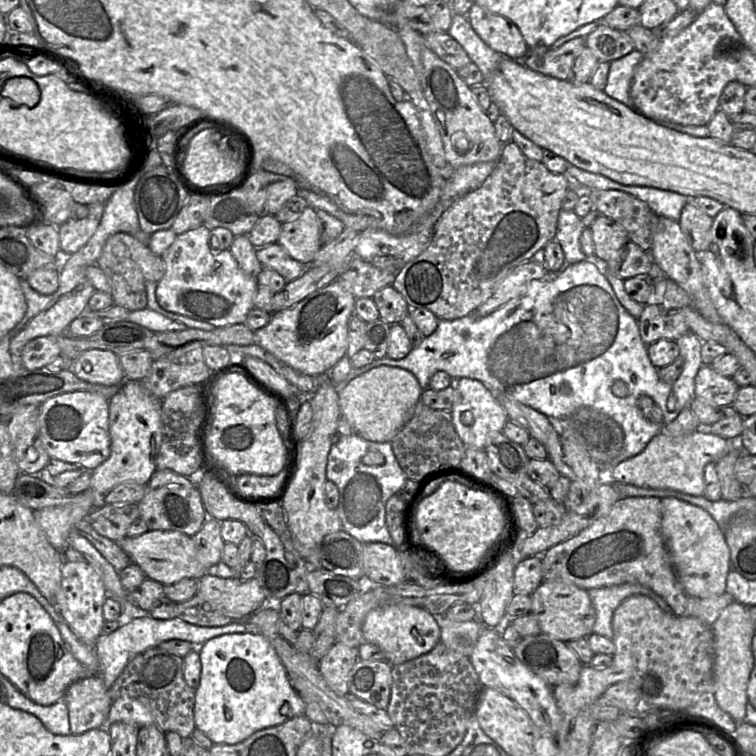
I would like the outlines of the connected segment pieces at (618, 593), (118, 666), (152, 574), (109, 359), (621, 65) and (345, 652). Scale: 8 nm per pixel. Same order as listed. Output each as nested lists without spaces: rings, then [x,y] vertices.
[[[625,583],[621,585],[592,588],[587,590],[596,611],[596,621],[593,632],[613,639],[612,619],[615,610],[628,597],[635,594],[645,594],[656,601],[661,607],[672,613],[671,608],[663,598],[653,590],[638,584]]]
[[[141,616],[121,625],[108,635],[100,635],[95,642],[95,651],[98,657],[98,675],[103,679],[105,686],[110,689],[119,677],[128,662],[137,654],[159,645],[168,640],[178,639],[188,641],[191,644],[203,645],[208,640],[226,635],[246,633],[243,623],[231,623],[219,627],[201,627],[190,624],[179,618],[155,619],[150,616]]]
[[[148,530],[136,537],[124,537],[117,542],[144,572],[146,578],[157,581],[162,585],[170,585],[184,578],[200,580],[207,571],[199,559],[199,553],[193,538],[178,531]]]
[[[89,349],[82,352],[70,370],[78,378],[94,384],[121,385],[125,380],[119,356],[108,350]]]
[[[633,50],[629,54],[610,62],[608,79],[603,91],[611,98],[632,107],[630,87],[634,72],[644,54]]]
[[[335,642],[329,652],[320,659],[319,671],[330,689],[339,695],[345,695],[349,693],[350,672],[360,660],[357,648]]]

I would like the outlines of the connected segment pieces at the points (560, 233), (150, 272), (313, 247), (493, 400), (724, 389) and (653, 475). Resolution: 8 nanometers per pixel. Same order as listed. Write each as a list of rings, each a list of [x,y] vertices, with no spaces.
[[[561,210],[554,240],[563,250],[566,265],[579,263],[586,259],[580,245],[580,237],[584,229],[582,218],[574,210]]]
[[[125,232],[115,233],[107,239],[96,265],[102,270],[112,288],[114,304],[128,311],[147,308],[146,283],[158,283],[165,272],[162,256],[154,254],[147,245]]]
[[[306,206],[299,217],[283,223],[277,244],[292,259],[305,266],[311,265],[321,247],[316,210]]]
[[[456,378],[452,387],[456,394],[450,415],[455,430],[466,447],[484,449],[489,434],[502,432],[503,427],[509,421],[506,411],[491,390],[478,380]]]
[[[703,364],[695,377],[695,397],[715,406],[731,406],[738,385],[731,377],[717,373],[711,365]]]
[[[708,429],[681,436],[672,436],[662,431],[649,441],[641,453],[612,466],[610,475],[613,481],[618,483],[637,487],[671,489],[685,494],[701,496],[704,495],[705,490],[705,466],[711,462],[717,463],[734,448],[739,448],[745,453],[740,445],[740,438],[724,439],[708,431]]]

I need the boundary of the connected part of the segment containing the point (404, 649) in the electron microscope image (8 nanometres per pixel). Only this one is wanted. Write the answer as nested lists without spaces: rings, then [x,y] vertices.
[[[386,605],[368,612],[362,634],[367,643],[379,647],[392,666],[402,664],[431,651],[440,642],[440,628],[436,617],[423,608],[410,605]]]

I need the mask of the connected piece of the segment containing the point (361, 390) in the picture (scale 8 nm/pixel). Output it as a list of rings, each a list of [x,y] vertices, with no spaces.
[[[379,366],[355,377],[338,389],[341,417],[347,420],[356,435],[372,442],[391,442],[412,418],[422,392],[417,378],[410,371],[392,366]]]

